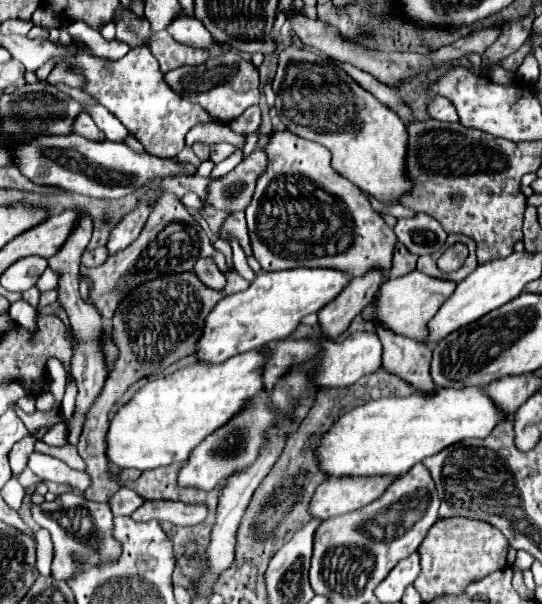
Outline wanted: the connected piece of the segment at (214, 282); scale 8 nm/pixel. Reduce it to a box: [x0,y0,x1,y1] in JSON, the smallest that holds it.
[194,258,226,290]

